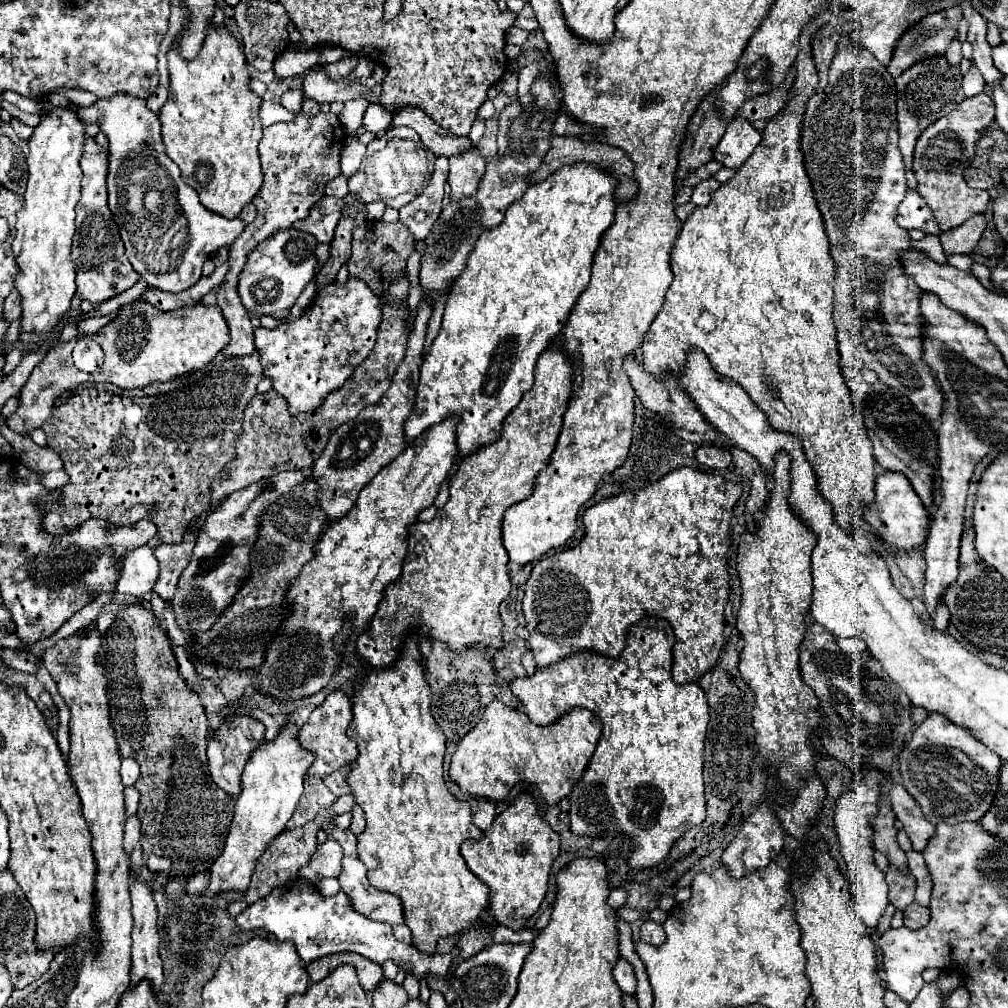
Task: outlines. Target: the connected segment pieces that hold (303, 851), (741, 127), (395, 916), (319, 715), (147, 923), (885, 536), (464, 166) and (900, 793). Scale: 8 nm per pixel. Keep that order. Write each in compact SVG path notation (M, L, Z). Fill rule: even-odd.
M352 794L340 796L334 806L330 806L328 810L326 810L326 808L320 810L320 814L318 814L316 820L308 822L308 824L302 826L302 828L286 830L286 832L282 832L278 838L274 838L272 844L268 846L268 850L262 854L262 858L260 858L258 864L256 864L256 870L254 870L254 874L252 874L252 882L250 882L250 888L248 888L246 896L244 896L244 900L246 900L248 904L254 904L256 900L260 900L262 896L266 896L268 892L272 892L272 890L276 890L276 888L280 888L280 886L286 886L286 884L290 884L290 882L294 882L298 870L300 870L304 864L308 864L310 858L312 858L312 854L316 852L316 844L310 844L310 840L316 840L316 832L320 830L320 824L322 824L326 818L334 816L334 814L352 812L354 804L356 804L356 798L354 798Z
M738 116L728 122L726 134L722 136L718 148L714 148L714 160L722 162L726 168L738 170L760 144L760 140L760 132L748 120Z
M342 858L342 870L338 874L340 892L352 898L352 906L360 910L366 918L388 922L388 924L404 924L400 898L388 892L380 892L370 886L366 878L366 866L358 858Z
M330 692L328 698L324 700L324 704L320 704L308 718L308 722L300 728L298 740L302 742L302 746L306 750L310 750L314 754L314 762L308 768L310 776L328 776L332 772L336 772L338 768L352 764L358 756L358 748L356 748L356 740L346 736L346 728L352 722L352 704L350 704L350 696L344 692Z
M134 872L130 876L130 894L132 894L132 916L134 916L134 926L132 926L132 970L130 970L130 988L138 986L140 980L150 982L154 994L160 992L160 986L164 982L162 976L162 960L158 956L158 928L156 928L156 902L152 898L152 890L142 882Z
M884 472L876 478L876 500L870 506L866 506L864 518L872 524L878 538L890 548L910 552L918 550L926 542L930 514L920 502L918 494L912 490L908 478L904 478L904 474Z
M476 146L464 154L450 156L450 174L448 184L452 188L452 200L460 200L476 192L480 178L484 176L484 156Z
M892 784L888 798L892 802L892 810L894 810L896 818L904 824L904 832L908 834L914 850L922 852L926 848L928 840L932 838L936 826L924 818L918 802L904 790L904 786Z

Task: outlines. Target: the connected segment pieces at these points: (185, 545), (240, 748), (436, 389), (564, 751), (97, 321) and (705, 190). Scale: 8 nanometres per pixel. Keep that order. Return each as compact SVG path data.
M188 534L184 536L184 542L174 546L174 544L160 544L154 548L154 556L158 558L160 564L160 578L154 586L154 592L164 600L172 600L174 592L176 592L176 584L178 578L182 574L182 570L188 566L190 556L192 556L192 548L196 544L198 534Z
M234 716L230 724L236 726L220 724L216 736L208 742L208 770L216 786L222 786L222 790L236 800L236 794L240 794L240 774L244 772L244 764L252 750L256 750L256 746L264 740L264 724L248 716Z
M592 164L562 166L546 182L532 184L524 196L510 204L500 226L482 234L468 258L466 270L454 282L446 300L442 326L420 366L416 406L406 422L408 444L430 426L458 416L456 446L458 458L500 438L502 422L534 382L538 356L554 342L564 328L572 306L590 282L590 268L600 236L614 222L616 180Z
M492 702L486 708L482 720L474 726L474 730L468 732L468 736L464 736L460 740L460 744L452 756L452 762L450 762L450 770L448 770L450 780L454 784L458 784L462 792L466 792L474 798L486 798L486 800L504 800L514 788L514 784L528 782L540 790L540 794L548 806L554 806L562 798L568 798L574 784L582 778L582 774L596 750L600 734L602 734L600 718L594 712L584 710L584 708L574 708L574 710L566 712L564 718L560 718L558 722L554 722L550 726L538 726L538 724L532 724L526 714L512 710L502 702Z
M112 312L112 314L108 314L108 316L98 316L98 318L86 318L84 322L80 322L80 326L78 326L78 334L80 336L84 336L84 334L94 334L94 332L98 332L100 328L104 328L106 324L108 324L108 320L112 320L116 316L116 312Z
M708 178L708 180L702 180L698 186L694 186L694 192L692 192L692 202L696 206L704 206L710 202L710 194L714 190L720 188L720 182L714 180L714 178Z

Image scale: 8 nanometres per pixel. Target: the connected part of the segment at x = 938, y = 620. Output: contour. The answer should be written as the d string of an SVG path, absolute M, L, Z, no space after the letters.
M940 602L940 606L936 608L936 614L932 616L932 626L934 626L936 630L942 630L942 632L946 632L946 630L948 630L948 620L950 620L948 608L944 606L944 602Z

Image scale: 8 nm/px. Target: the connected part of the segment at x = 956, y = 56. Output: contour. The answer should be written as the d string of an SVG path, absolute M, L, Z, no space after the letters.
M954 38L952 44L948 46L948 50L946 50L946 58L948 58L950 64L958 64L958 62L962 60L962 50L960 50L960 40L958 40L958 38Z

